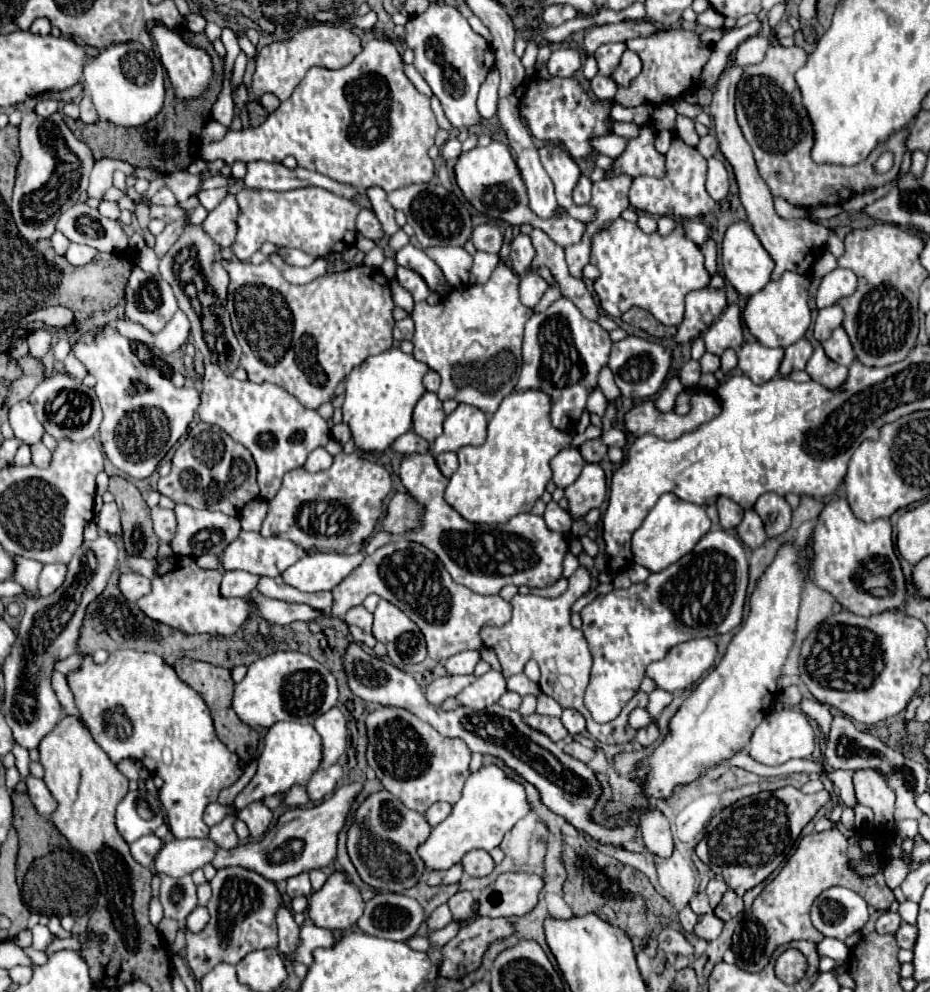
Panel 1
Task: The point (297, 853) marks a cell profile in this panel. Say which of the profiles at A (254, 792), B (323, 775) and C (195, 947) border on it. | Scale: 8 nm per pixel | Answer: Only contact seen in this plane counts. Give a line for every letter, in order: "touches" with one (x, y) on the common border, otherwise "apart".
A: apart
B: touches (329, 794)
C: touches (250, 870)

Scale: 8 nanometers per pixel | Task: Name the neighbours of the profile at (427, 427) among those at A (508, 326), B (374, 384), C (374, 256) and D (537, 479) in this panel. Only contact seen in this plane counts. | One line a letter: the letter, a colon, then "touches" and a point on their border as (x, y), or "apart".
A: touches (438, 396)
B: touches (413, 410)
C: apart
D: apart

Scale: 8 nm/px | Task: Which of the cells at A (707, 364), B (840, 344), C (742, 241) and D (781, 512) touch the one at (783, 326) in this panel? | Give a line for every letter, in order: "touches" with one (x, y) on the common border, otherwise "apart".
A: apart
B: apart
C: touches (760, 289)
D: apart

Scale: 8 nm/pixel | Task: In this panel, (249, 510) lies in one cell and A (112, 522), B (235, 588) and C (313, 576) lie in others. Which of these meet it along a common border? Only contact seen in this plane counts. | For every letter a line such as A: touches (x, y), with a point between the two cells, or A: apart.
A: apart
B: apart
C: apart

